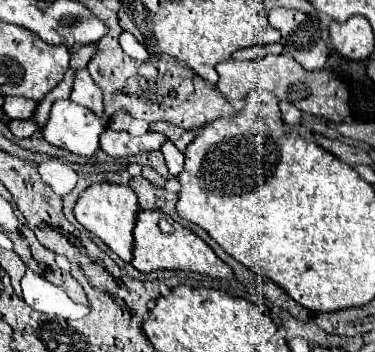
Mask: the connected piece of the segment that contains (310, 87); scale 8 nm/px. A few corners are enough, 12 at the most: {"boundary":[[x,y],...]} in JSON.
{"boundary":[[292,57],[228,59],[218,91],[234,103],[254,89],[302,113],[342,123],[350,93],[328,69]]}

